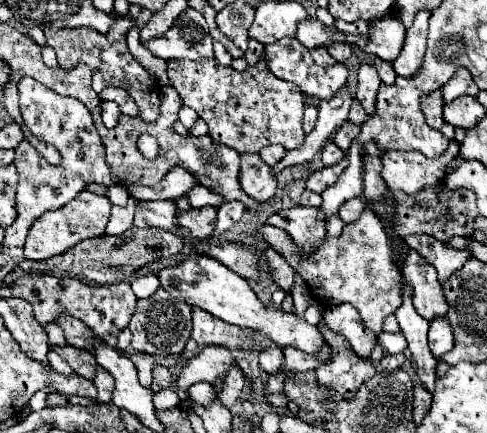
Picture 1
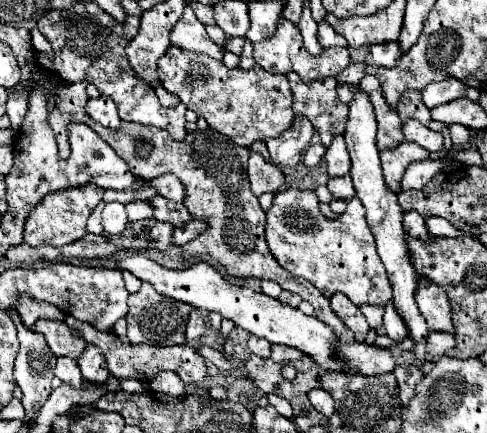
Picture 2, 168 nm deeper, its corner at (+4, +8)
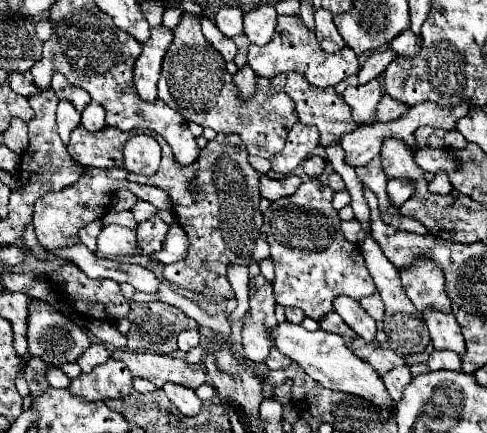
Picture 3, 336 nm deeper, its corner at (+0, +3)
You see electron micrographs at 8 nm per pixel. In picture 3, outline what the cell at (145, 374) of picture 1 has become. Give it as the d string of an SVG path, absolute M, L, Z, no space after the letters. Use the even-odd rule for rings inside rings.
M114 351L114 359L122 361L132 377L148 379L158 389L164 383L176 383L190 389L200 387L206 383L204 369L198 365L186 365L184 359L174 359L170 355L152 355L152 353L132 353L132 351Z

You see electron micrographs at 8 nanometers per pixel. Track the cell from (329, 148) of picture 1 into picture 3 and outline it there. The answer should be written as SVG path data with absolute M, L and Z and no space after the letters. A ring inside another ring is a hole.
M308 157L304 163L302 163L302 167L304 167L304 173L308 175L308 177L318 177L322 171L324 171L324 159L322 157Z

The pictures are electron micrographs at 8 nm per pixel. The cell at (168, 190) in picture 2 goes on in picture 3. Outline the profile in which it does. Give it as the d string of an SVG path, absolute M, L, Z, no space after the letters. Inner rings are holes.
M86 167L82 177L76 183L64 187L58 193L46 193L44 197L40 197L36 201L36 205L34 205L34 229L36 229L36 237L38 237L40 245L44 249L54 249L60 245L74 245L74 235L78 233L78 229L88 225L90 221L98 219L100 215L104 215L108 209L110 197L120 189L132 191L138 199L152 203L156 209L170 209L168 195L162 189L148 187L148 185L142 187L142 185L130 183L124 175L124 169Z

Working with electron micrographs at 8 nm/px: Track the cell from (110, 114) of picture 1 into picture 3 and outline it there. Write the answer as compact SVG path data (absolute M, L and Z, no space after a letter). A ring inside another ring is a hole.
M90 101L86 109L82 111L82 127L88 131L100 131L104 127L104 109L100 109L98 103Z

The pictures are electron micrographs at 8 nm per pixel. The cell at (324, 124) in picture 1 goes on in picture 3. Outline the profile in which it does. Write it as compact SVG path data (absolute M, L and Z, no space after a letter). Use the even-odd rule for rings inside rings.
M382 47L380 51L374 51L374 53L366 59L366 63L362 65L362 69L360 69L360 73L358 73L360 83L366 83L368 79L374 79L374 77L382 75L384 69L390 65L390 61L392 61L394 57L396 57L396 51L392 51L392 49L388 49L388 47Z

